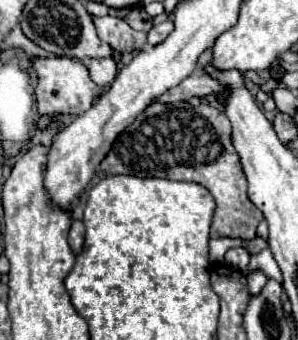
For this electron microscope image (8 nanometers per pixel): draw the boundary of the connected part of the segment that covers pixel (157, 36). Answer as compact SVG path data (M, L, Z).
M167 19L165 23L155 25L155 27L149 31L149 39L147 39L147 43L149 43L151 47L153 47L153 45L159 45L161 41L165 41L165 39L169 37L171 31L173 31L173 21Z

